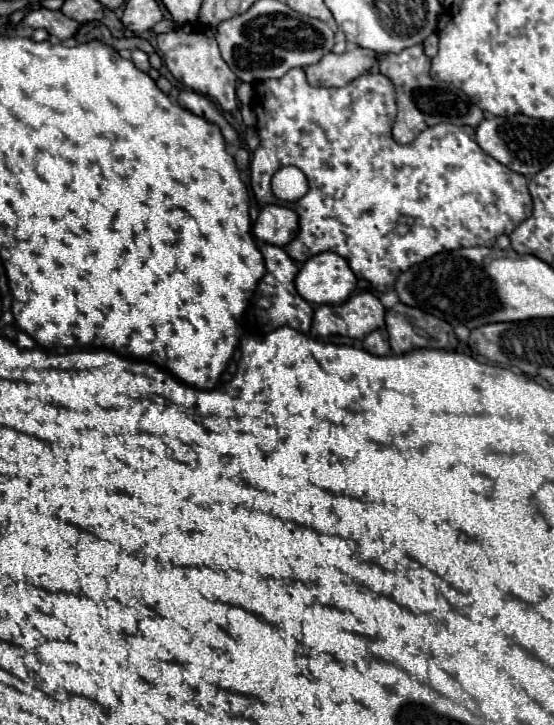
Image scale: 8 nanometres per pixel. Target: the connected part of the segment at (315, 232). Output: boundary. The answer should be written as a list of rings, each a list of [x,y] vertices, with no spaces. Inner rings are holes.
[[[296,67],[292,71],[288,71],[282,79],[266,79],[260,81],[254,87],[254,97],[252,97],[252,109],[258,117],[258,137],[260,137],[260,145],[252,155],[252,165],[250,165],[250,175],[252,175],[252,191],[256,195],[256,199],[264,205],[264,203],[280,203],[280,199],[272,193],[270,181],[272,175],[286,165],[296,165],[308,179],[308,193],[290,203],[288,207],[294,209],[300,217],[300,233],[296,235],[296,239],[292,243],[288,243],[284,247],[284,251],[288,251],[288,255],[292,259],[296,259],[298,263],[304,263],[306,259],[310,259],[312,255],[320,253],[320,251],[336,251],[338,255],[342,255],[350,269],[354,271],[354,275],[358,279],[366,279],[376,291],[392,291],[394,289],[394,279],[398,275],[398,271],[406,271],[408,267],[422,263],[424,259],[442,253],[442,251],[452,251],[452,249],[460,249],[460,247],[476,247],[476,245],[484,245],[484,247],[494,247],[496,239],[500,235],[510,235],[524,219],[528,219],[528,215],[532,215],[532,199],[528,193],[528,185],[526,185],[526,177],[520,173],[514,173],[512,169],[508,169],[506,165],[498,163],[496,159],[492,159],[488,153],[484,153],[480,149],[480,145],[476,143],[474,135],[476,131],[472,127],[458,127],[458,125],[450,125],[450,123],[438,123],[434,127],[428,127],[422,135],[418,135],[414,139],[414,143],[408,145],[398,145],[392,135],[392,123],[396,119],[396,91],[394,85],[390,83],[388,77],[384,77],[382,73],[366,73],[360,79],[348,83],[346,87],[338,87],[338,89],[326,89],[326,87],[312,87],[306,79],[306,73],[302,67]],[[400,221],[408,221],[408,231],[400,231]]]

